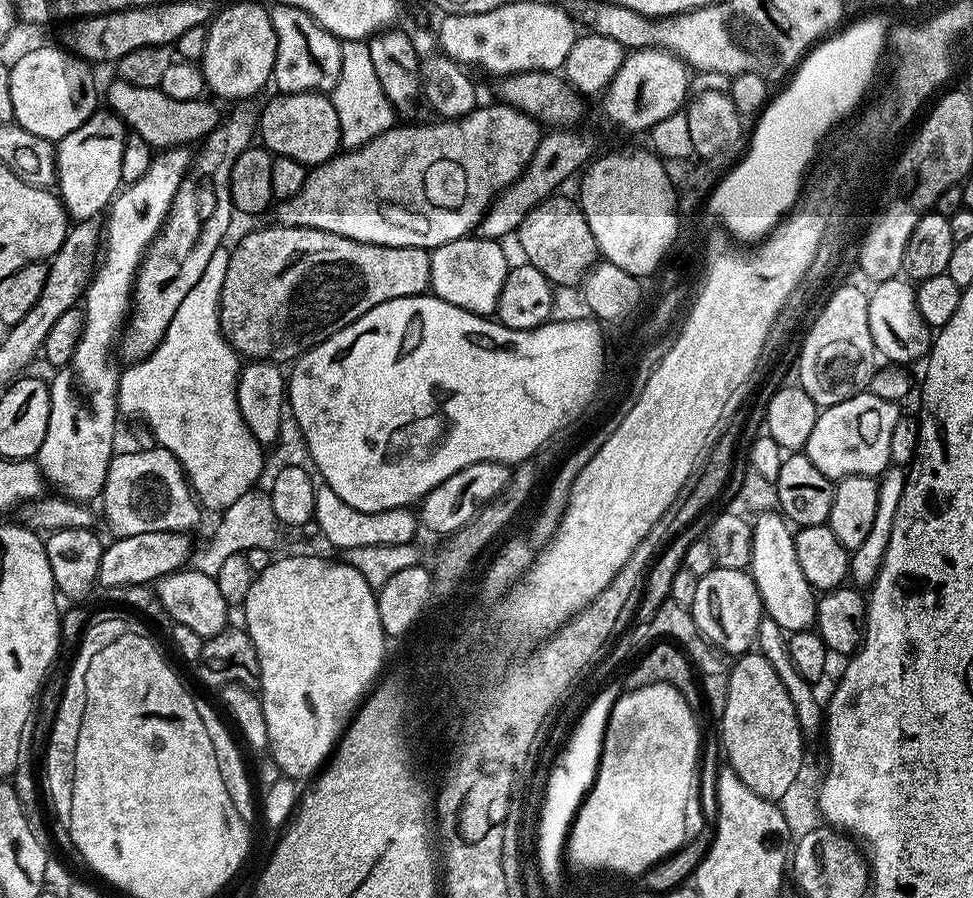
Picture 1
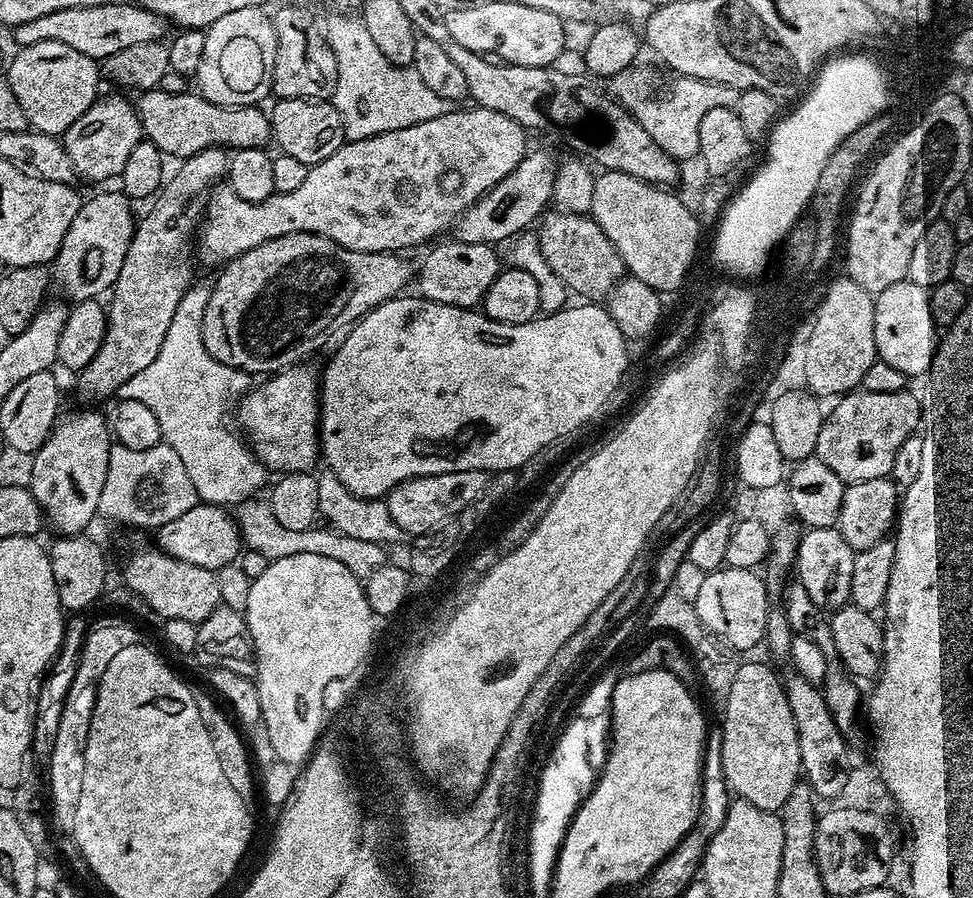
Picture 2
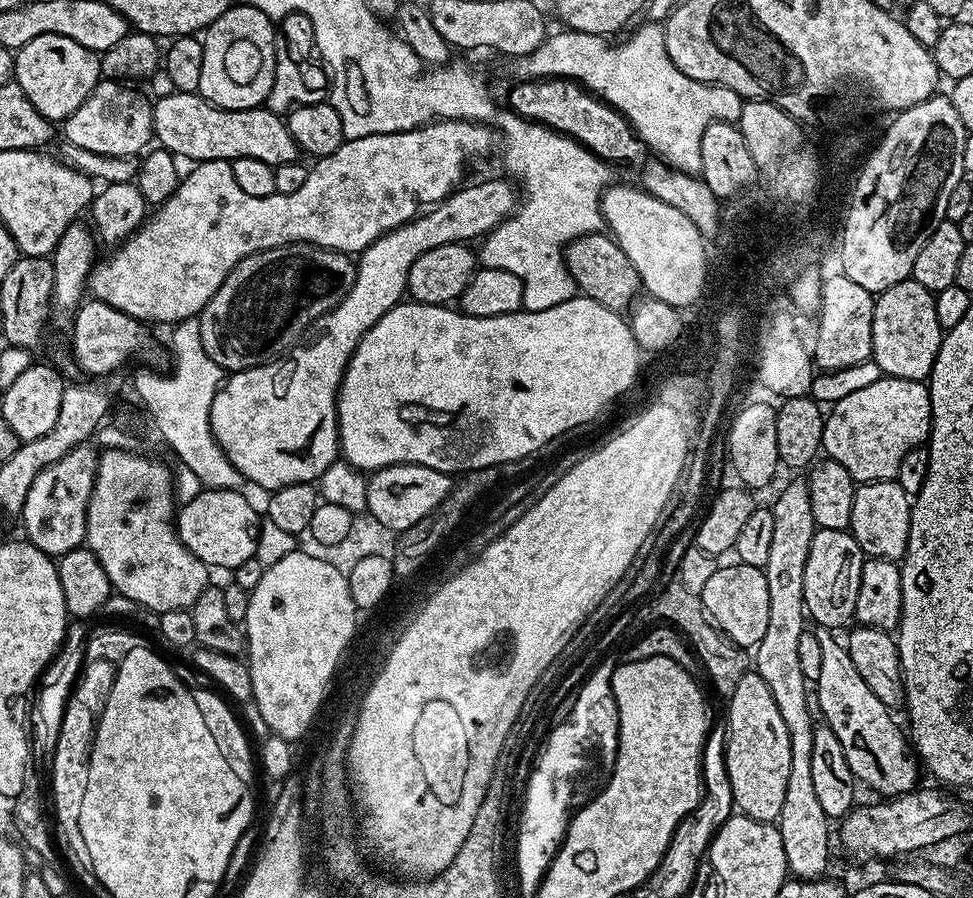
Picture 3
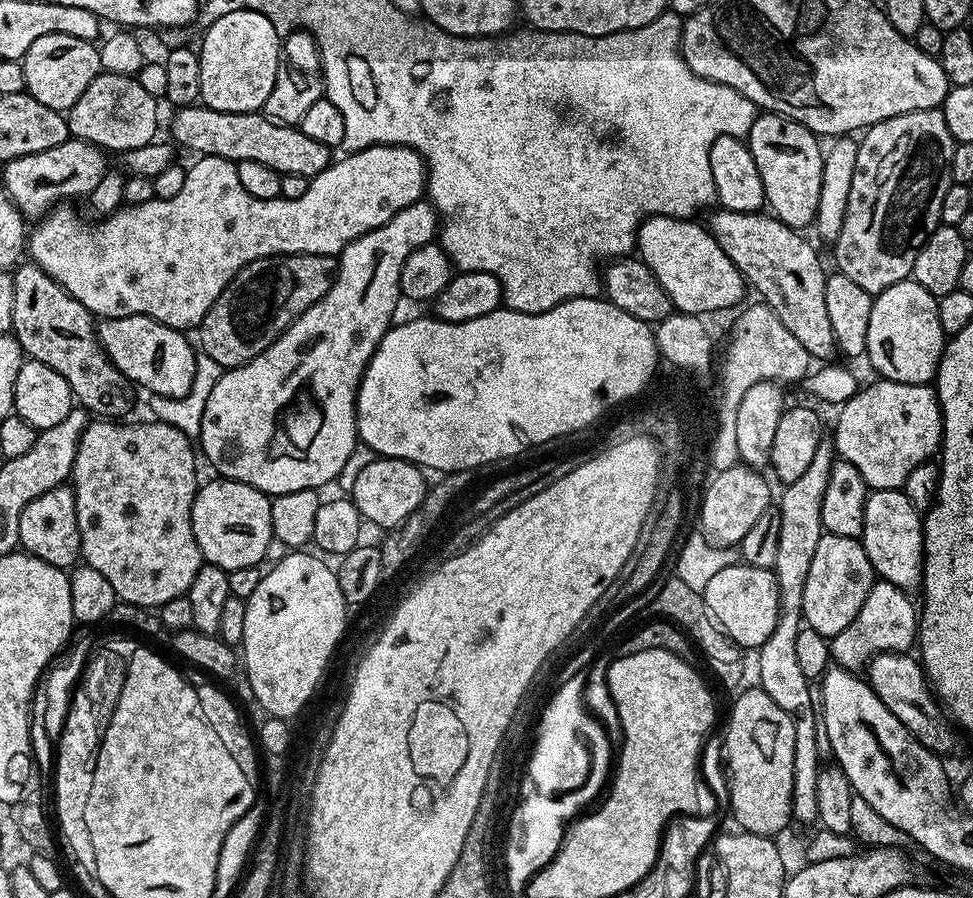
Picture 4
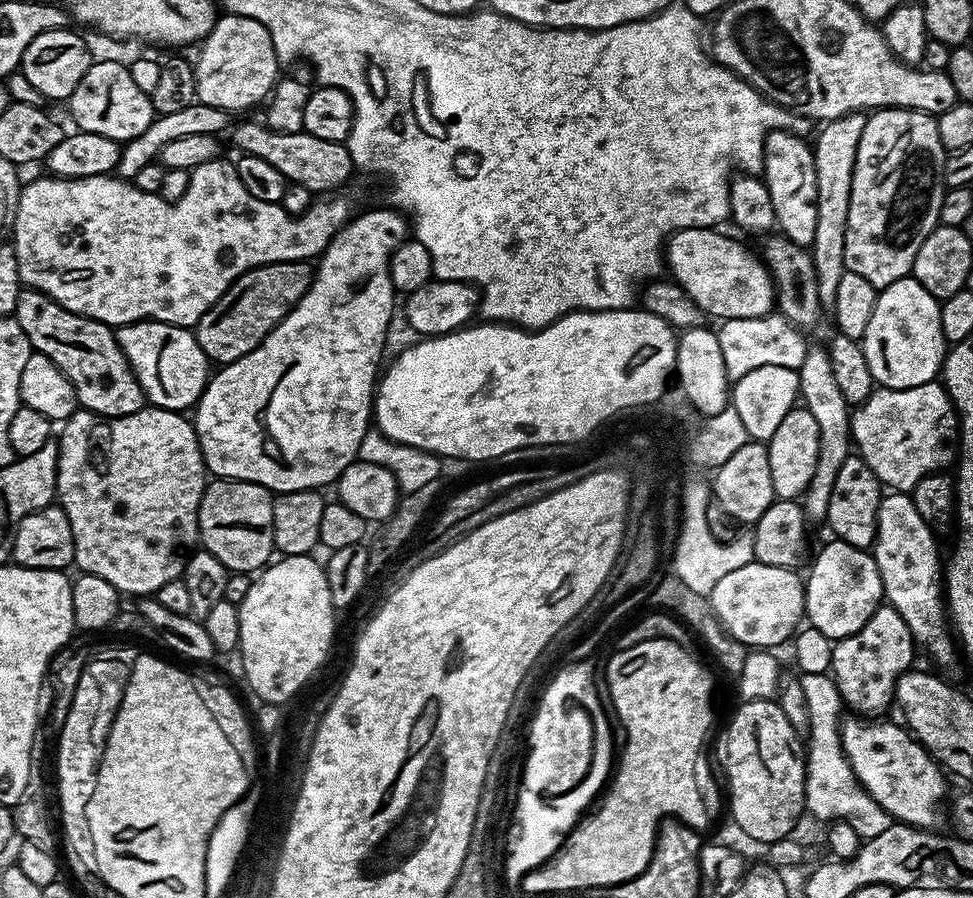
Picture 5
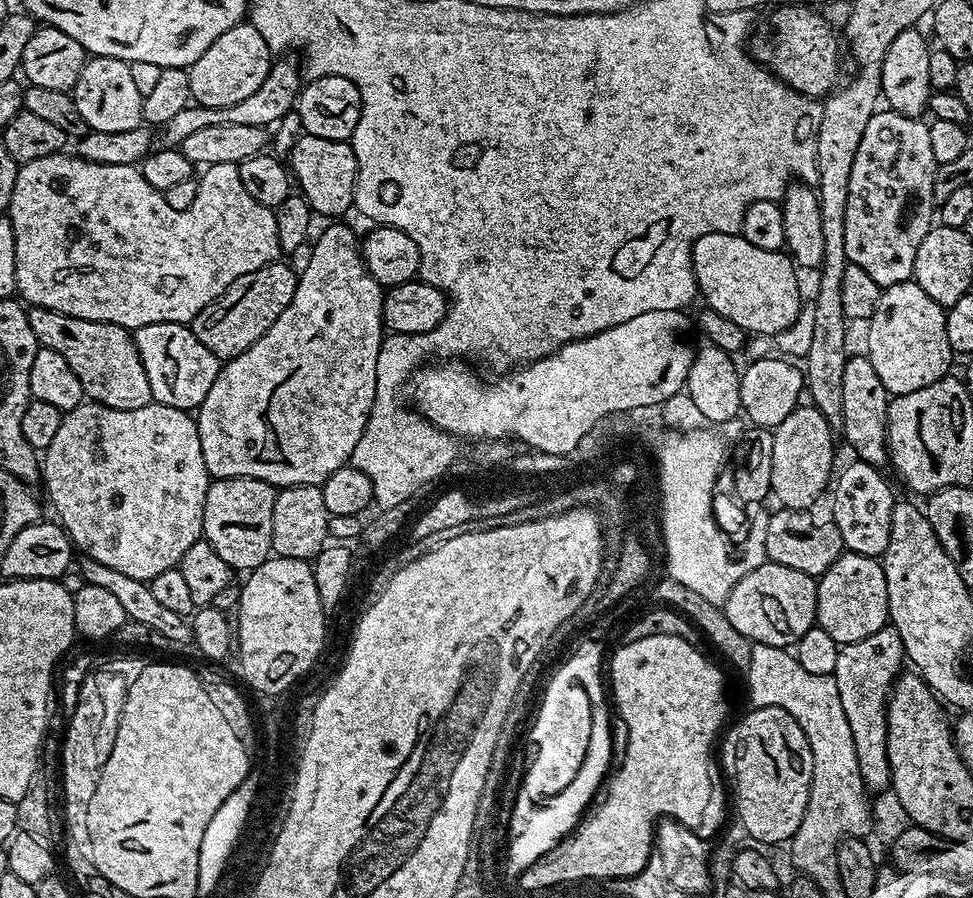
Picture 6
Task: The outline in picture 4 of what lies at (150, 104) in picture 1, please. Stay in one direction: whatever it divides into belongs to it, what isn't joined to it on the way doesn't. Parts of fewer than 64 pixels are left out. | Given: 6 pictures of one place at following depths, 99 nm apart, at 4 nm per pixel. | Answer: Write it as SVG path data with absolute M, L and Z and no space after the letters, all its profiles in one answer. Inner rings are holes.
M189 106L179 109L172 120L172 136L181 149L189 148L200 156L217 156L233 162L245 160L246 162L262 162L262 166L270 166L275 172L281 174L302 174L306 177L317 176L333 163L333 149L327 148L322 142L314 142L314 138L306 138L306 134L300 132L299 127L279 124L275 120L267 118L260 112L219 112L213 108L203 106Z

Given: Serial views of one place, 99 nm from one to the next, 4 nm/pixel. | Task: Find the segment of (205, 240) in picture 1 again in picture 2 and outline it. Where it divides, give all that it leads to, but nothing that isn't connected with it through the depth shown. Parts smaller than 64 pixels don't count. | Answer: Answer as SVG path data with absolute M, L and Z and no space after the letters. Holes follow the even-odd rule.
M222 148L198 150L198 154L185 156L179 161L180 169L165 179L161 189L151 201L152 209L145 216L139 217L136 229L130 242L130 250L126 250L126 262L122 262L122 270L111 289L112 305L107 305L108 329L104 335L98 354L78 373L80 388L88 396L96 400L104 400L107 396L115 397L122 385L130 382L134 374L146 370L154 358L158 358L158 350L162 350L162 341L166 338L166 330L170 330L170 322L174 322L174 310L178 310L178 302L189 295L188 286L192 282L192 264L188 255L194 252L194 237L204 219L208 207L208 198L212 189L225 179L228 170L229 153Z

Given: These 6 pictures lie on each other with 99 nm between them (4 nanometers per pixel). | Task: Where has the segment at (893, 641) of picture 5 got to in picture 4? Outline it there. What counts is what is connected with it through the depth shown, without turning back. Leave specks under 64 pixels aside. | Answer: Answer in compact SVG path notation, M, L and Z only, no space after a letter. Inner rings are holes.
M877 579L872 585L862 610L854 614L854 622L846 626L837 636L831 637L832 659L839 667L849 670L860 670L883 652L908 652L918 640L918 608L907 597L905 589L890 582Z

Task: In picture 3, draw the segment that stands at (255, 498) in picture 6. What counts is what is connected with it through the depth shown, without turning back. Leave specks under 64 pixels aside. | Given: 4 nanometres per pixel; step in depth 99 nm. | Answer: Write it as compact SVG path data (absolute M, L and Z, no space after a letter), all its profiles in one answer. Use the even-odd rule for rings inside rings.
M204 488L192 501L186 501L174 517L176 532L180 535L181 542L197 558L208 565L209 569L228 568L235 570L242 566L242 562L253 559L256 554L256 543L259 542L261 517L256 517L256 508L243 496L243 491L231 488L218 490L217 488Z

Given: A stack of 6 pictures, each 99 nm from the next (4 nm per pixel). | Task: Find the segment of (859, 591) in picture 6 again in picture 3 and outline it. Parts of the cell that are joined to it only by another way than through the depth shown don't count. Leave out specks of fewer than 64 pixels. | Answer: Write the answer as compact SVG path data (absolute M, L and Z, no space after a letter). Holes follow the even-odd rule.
M817 528L810 542L810 558L806 558L804 606L813 625L840 630L856 615L858 582L862 582L862 566L866 557L848 530Z

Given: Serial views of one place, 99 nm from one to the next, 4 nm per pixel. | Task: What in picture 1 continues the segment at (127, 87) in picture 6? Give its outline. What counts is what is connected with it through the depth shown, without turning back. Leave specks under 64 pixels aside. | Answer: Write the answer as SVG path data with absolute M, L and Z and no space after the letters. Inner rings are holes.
M98 110L78 130L56 144L56 183L61 204L73 221L90 220L112 203L122 187L122 150L126 129L111 111Z

